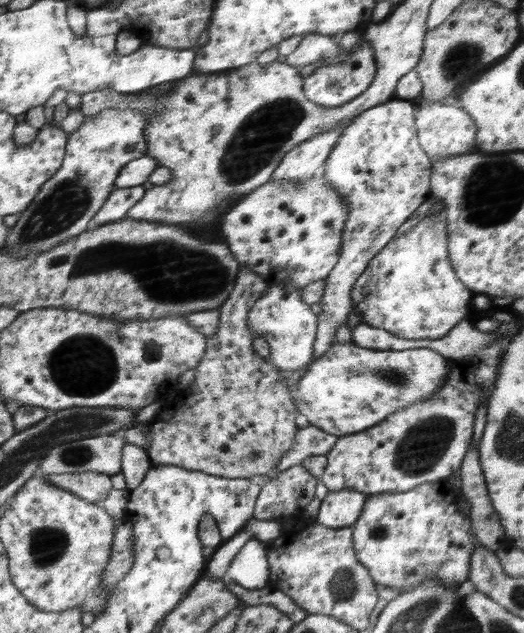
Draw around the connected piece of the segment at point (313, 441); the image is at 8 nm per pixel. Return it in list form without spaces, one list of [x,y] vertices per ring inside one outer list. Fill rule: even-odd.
[[[314,425],[300,428],[296,435],[296,441],[281,461],[278,462],[276,473],[289,470],[291,467],[298,466],[299,463],[311,455],[326,455],[340,439],[336,435],[322,431]]]

